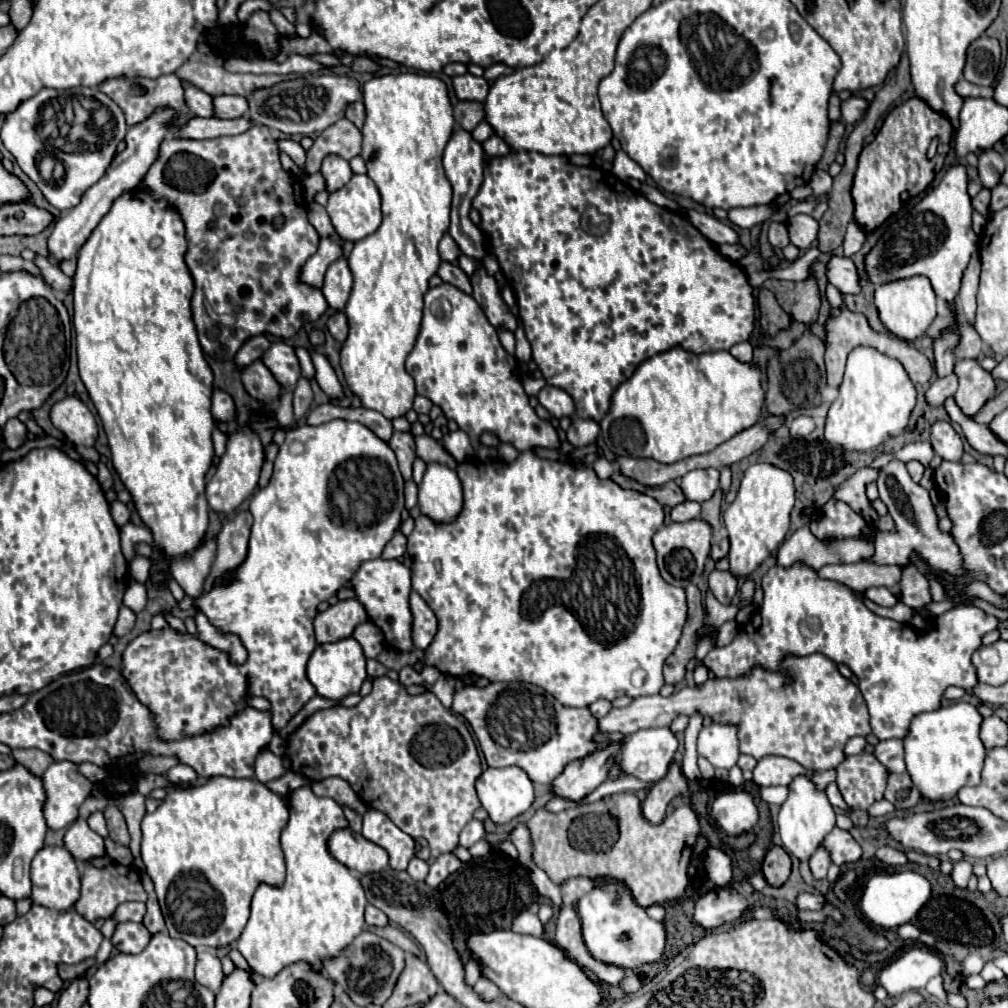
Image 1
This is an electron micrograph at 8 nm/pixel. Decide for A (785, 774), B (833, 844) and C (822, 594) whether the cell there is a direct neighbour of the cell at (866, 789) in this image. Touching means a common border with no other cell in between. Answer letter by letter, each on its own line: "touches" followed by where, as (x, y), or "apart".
A: apart
B: apart
C: touches (880, 761)

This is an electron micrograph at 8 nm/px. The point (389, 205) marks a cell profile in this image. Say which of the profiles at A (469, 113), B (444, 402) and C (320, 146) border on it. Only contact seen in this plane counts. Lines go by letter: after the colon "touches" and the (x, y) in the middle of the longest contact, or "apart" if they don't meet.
A: touches (453, 116)
B: touches (415, 343)
C: touches (362, 141)

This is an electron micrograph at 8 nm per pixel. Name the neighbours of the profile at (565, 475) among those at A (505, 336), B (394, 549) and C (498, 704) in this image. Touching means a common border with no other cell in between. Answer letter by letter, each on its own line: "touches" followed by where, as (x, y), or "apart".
A: apart
B: touches (406, 545)
C: touches (544, 689)

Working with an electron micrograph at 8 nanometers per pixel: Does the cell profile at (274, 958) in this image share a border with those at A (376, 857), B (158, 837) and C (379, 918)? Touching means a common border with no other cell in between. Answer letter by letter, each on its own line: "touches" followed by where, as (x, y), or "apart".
A: touches (335, 857)
B: touches (269, 883)
C: touches (364, 916)

